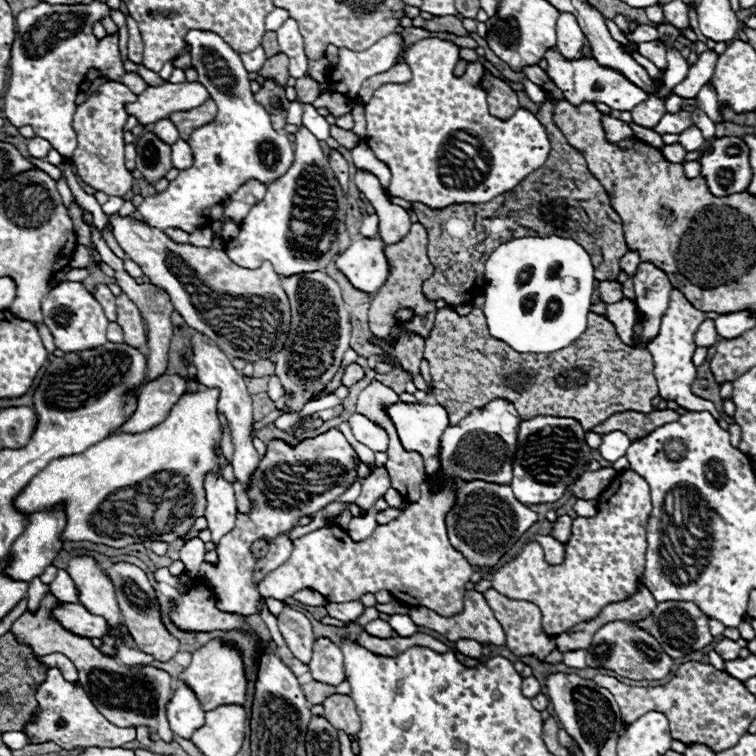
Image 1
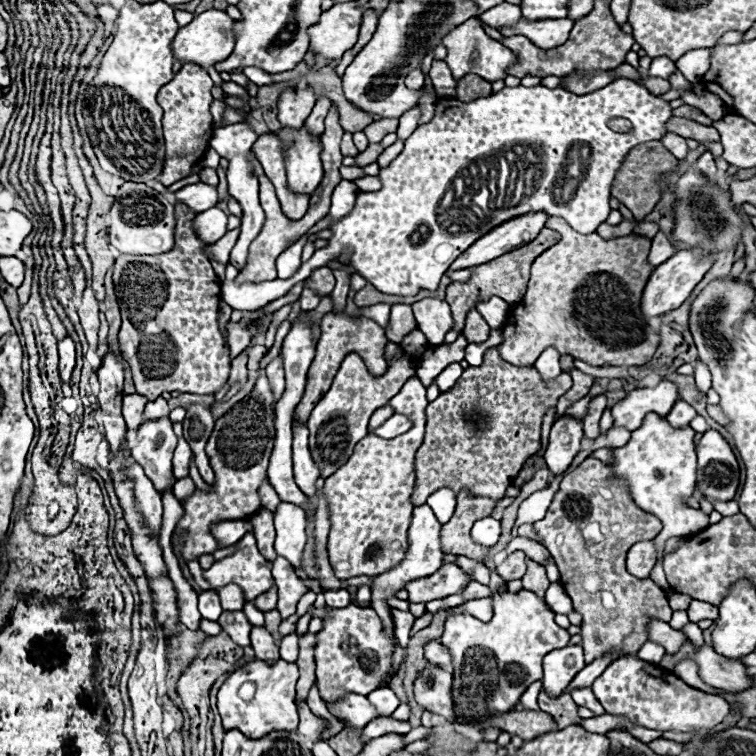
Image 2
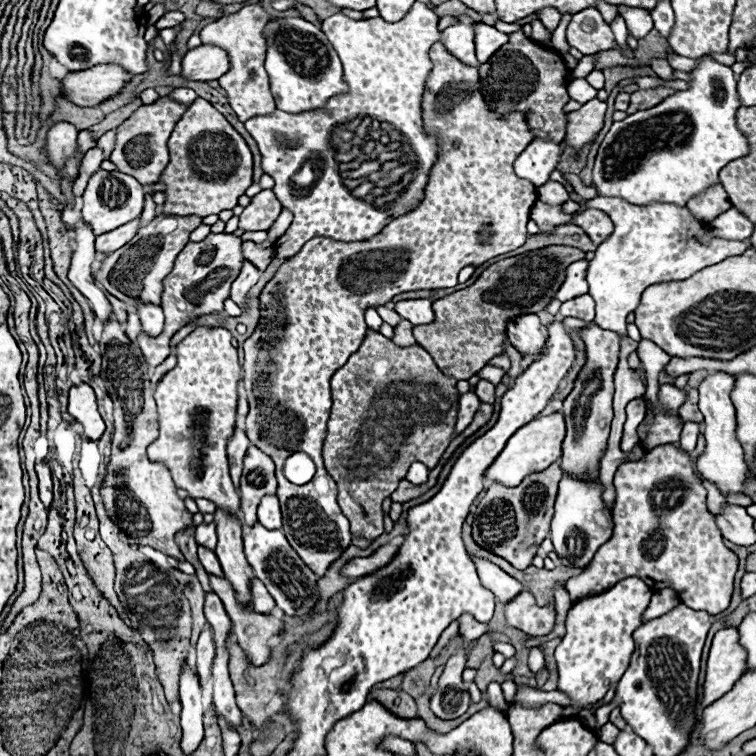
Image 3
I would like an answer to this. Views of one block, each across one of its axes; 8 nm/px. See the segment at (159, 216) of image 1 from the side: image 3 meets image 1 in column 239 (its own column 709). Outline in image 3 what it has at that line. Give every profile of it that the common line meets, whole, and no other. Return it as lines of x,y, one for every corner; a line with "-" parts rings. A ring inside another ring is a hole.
706,54
698,58
698,66
688,72
688,76
690,80
686,90
678,90
654,108
634,112
622,122
612,124
610,132
600,144
592,168
592,186
598,190
598,196
624,198
638,206
652,202
684,206
690,198
718,184
718,172
730,160
748,154
748,142
744,134
736,128
736,110
740,108
740,102
736,96
736,78
732,68
716,62
712,56

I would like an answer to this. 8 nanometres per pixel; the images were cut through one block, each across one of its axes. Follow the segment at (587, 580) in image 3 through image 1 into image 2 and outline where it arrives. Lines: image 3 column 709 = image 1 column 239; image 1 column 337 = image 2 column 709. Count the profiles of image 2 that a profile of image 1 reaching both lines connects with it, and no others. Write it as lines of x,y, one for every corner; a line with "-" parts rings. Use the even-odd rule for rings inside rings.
706,430
698,442
696,490
714,502
728,502
738,488
740,468
730,444
716,432

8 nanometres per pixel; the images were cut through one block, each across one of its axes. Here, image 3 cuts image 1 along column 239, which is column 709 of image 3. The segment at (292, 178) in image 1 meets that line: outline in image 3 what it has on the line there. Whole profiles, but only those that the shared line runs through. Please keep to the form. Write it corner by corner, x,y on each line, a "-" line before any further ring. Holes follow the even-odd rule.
596,196
592,200
579,203
584,209
596,208
606,212
614,222
614,232
608,240
604,240
596,252
594,258
588,264
588,286
590,296
596,300
596,318
594,322
600,328
614,330
618,334
626,334
626,316
638,308
642,292
658,282
666,280
684,280
686,276
692,276
698,272
698,268
706,268
710,264
716,264
718,260
724,260
726,256
736,256
738,252
750,248
750,240
722,240
716,236
710,236
706,230
706,224
698,222
694,216
690,216
688,208
674,208
666,204
648,204
648,206
634,206
626,200
606,200
602,196

